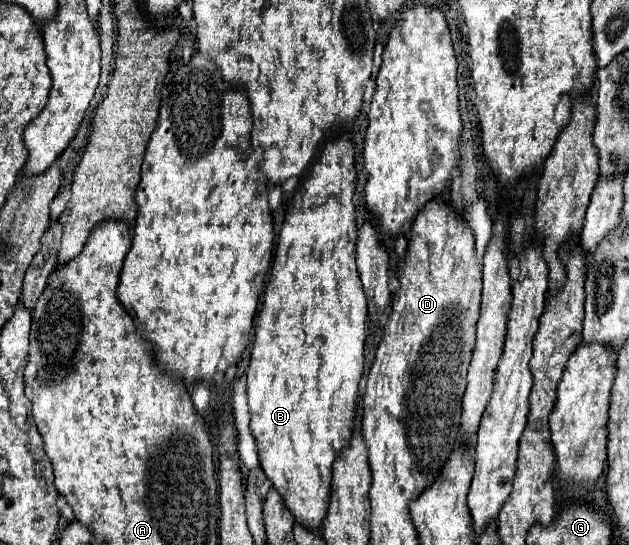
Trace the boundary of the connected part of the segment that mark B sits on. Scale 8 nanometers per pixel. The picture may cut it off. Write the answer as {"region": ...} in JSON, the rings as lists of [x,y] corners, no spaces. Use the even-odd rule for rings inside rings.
{"region":[[[343,134],[323,146],[309,176],[297,188],[291,210],[279,232],[247,370],[251,432],[257,440],[261,468],[283,496],[295,520],[305,524],[305,528],[319,528],[327,512],[331,466],[335,452],[341,452],[351,438],[363,372],[367,300],[355,264],[355,176],[353,142]]]}

